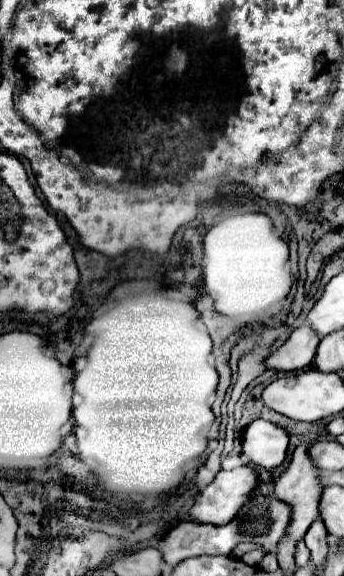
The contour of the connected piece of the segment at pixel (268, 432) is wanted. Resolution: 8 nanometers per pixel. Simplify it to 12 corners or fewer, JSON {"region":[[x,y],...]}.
{"region":[[256,419],[244,431],[242,451],[256,465],[286,461],[286,429]]}

